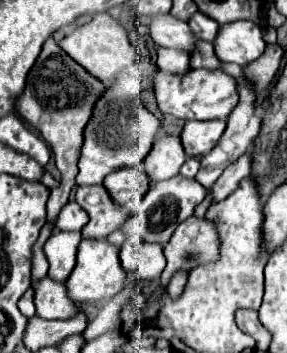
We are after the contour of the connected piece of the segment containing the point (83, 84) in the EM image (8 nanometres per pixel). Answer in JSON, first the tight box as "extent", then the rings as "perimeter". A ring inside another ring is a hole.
{"extent":[16,38,106,224],"perimeter":[[[48,38],[42,46],[42,52],[32,66],[28,78],[26,78],[26,88],[24,92],[16,98],[16,110],[20,116],[26,118],[34,128],[40,130],[42,138],[50,144],[54,158],[56,158],[56,168],[62,174],[62,184],[50,192],[47,202],[46,222],[55,224],[60,208],[69,199],[70,190],[74,186],[74,176],[78,174],[78,158],[80,158],[80,148],[84,140],[84,128],[90,122],[90,116],[94,112],[96,102],[102,98],[106,92],[106,84],[94,78],[88,70],[84,70],[76,60],[72,60],[58,44],[54,38]]]}

